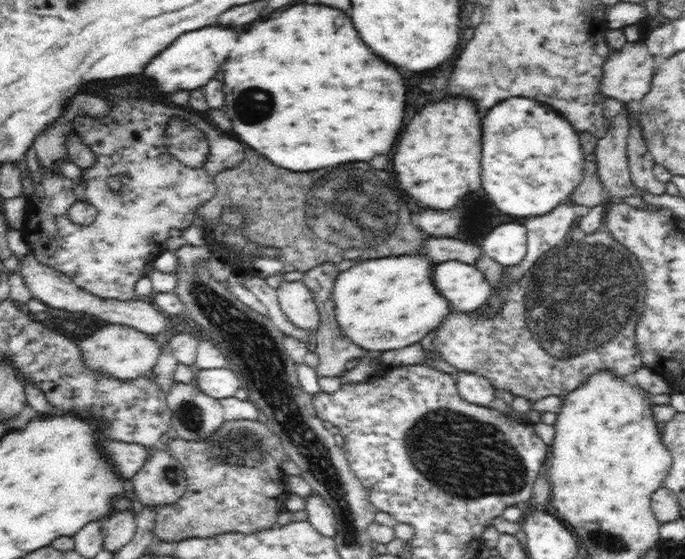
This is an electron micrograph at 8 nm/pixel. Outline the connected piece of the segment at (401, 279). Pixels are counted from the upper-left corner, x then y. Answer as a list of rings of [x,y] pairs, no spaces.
[[[415,253],[363,260],[339,273],[332,298],[340,334],[358,347],[378,352],[420,343],[430,331],[439,328],[451,307],[432,281],[434,266],[426,255]]]

